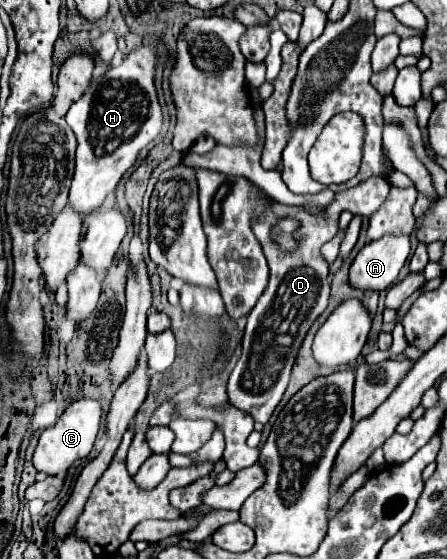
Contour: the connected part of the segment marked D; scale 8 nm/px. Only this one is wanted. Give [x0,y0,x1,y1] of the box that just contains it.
[227,177,389,423]

